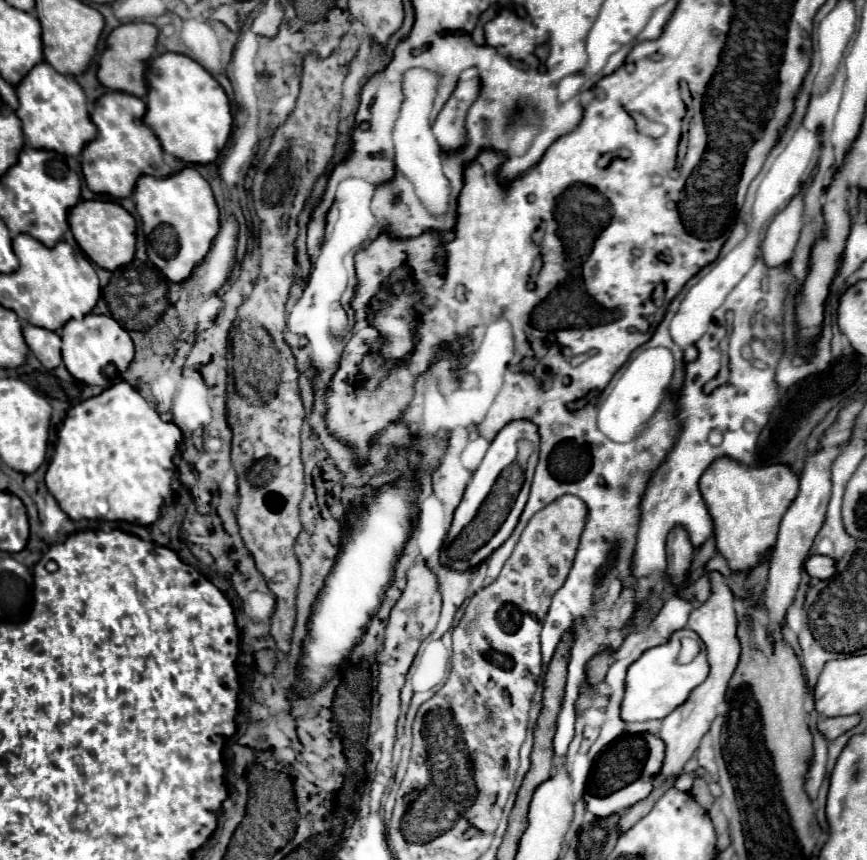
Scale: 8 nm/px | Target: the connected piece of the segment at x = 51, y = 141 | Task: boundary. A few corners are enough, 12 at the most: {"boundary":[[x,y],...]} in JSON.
{"boundary":[[45,61],[17,85],[31,149],[75,157],[97,129],[73,77]]}

